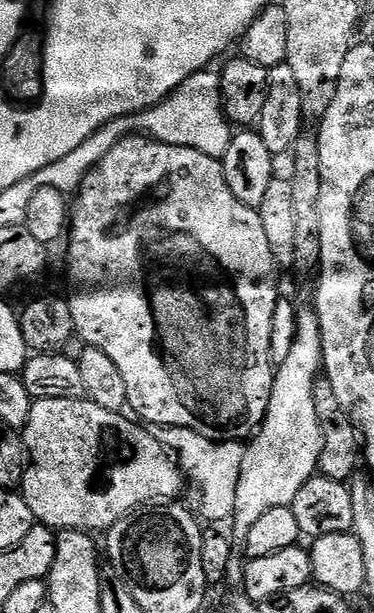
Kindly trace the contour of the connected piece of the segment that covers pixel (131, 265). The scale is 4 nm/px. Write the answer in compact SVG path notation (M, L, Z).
M150 136L122 138L87 173L74 195L69 210L69 237L66 242L67 278L71 281L69 301L76 335L80 339L83 337L90 349L105 352L105 356L117 364L117 372L125 384L126 405L131 405L130 413L155 428L195 430L212 443L243 444L255 437L266 420L267 407L254 409L253 402L258 401L260 394L266 392L267 384L274 384L276 373L271 357L271 329L273 312L280 300L281 291L275 279L275 253L273 248L269 248L269 236L265 236L259 211L256 207L241 204L241 200L233 196L225 180L222 161L193 148L156 142Z

